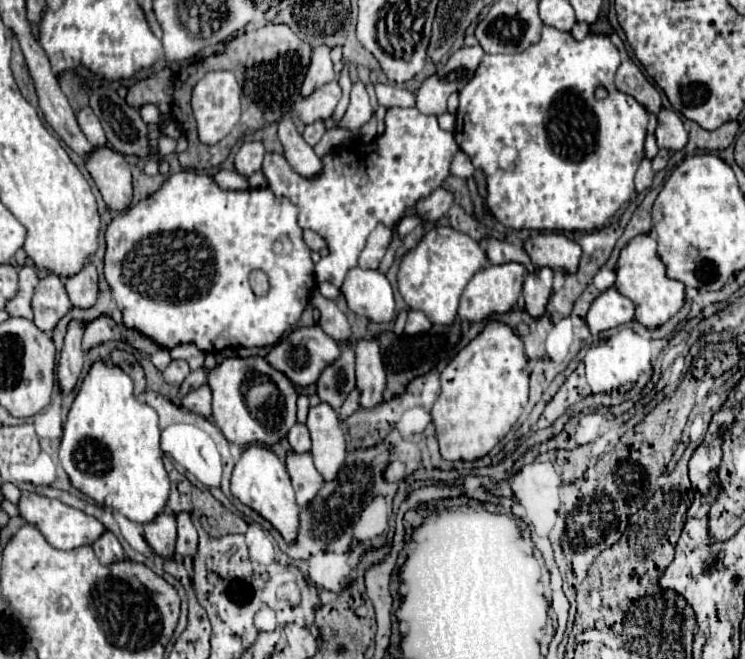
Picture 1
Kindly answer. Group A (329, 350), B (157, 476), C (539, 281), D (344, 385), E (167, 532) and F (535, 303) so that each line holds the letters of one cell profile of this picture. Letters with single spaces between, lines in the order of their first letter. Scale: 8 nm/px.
A
B
C F
D
E

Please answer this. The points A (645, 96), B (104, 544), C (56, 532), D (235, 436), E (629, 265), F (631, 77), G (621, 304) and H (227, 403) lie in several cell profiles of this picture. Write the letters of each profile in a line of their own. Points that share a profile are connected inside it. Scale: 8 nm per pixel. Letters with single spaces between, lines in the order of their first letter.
A F
B
C
D H
E
G

